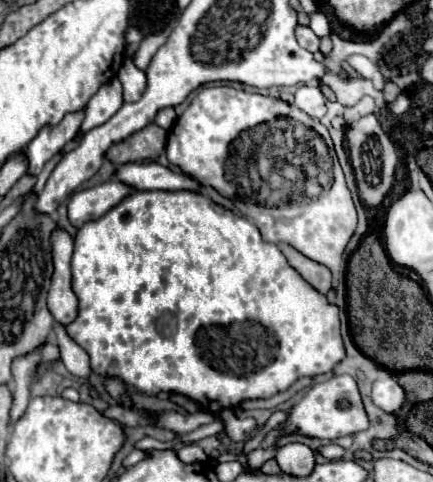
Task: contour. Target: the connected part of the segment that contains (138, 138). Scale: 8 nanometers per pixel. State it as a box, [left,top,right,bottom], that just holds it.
[107,123,167,167]

